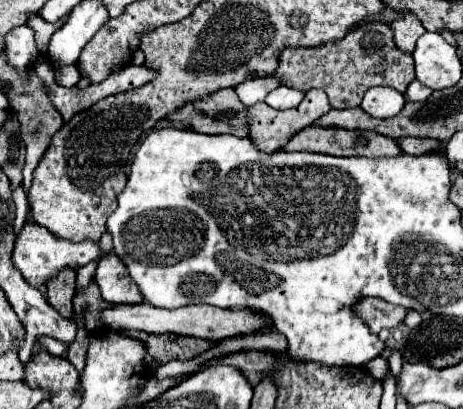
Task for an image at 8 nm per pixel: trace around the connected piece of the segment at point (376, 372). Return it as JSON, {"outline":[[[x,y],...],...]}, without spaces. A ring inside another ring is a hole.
{"outline":[[[377,356],[377,358],[369,360],[367,364],[363,364],[363,368],[365,368],[373,378],[381,380],[381,378],[385,376],[385,370],[387,370],[387,360],[381,358],[381,356]]]}

